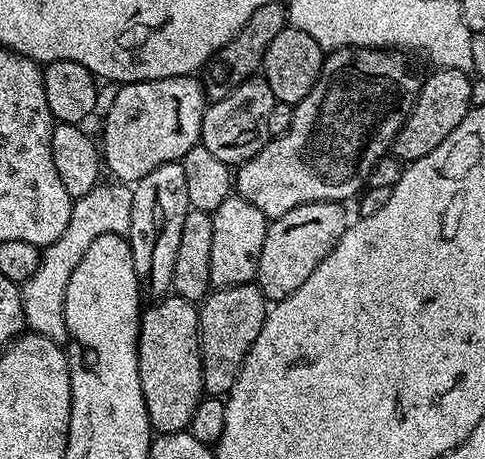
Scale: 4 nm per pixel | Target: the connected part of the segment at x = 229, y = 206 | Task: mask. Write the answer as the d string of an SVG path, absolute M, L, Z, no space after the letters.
M233 194L218 206L218 210L210 213L214 235L210 245L210 282L212 288L229 288L239 284L253 283L258 274L258 258L262 258L262 242L266 242L266 230L269 217L252 206L239 194Z

